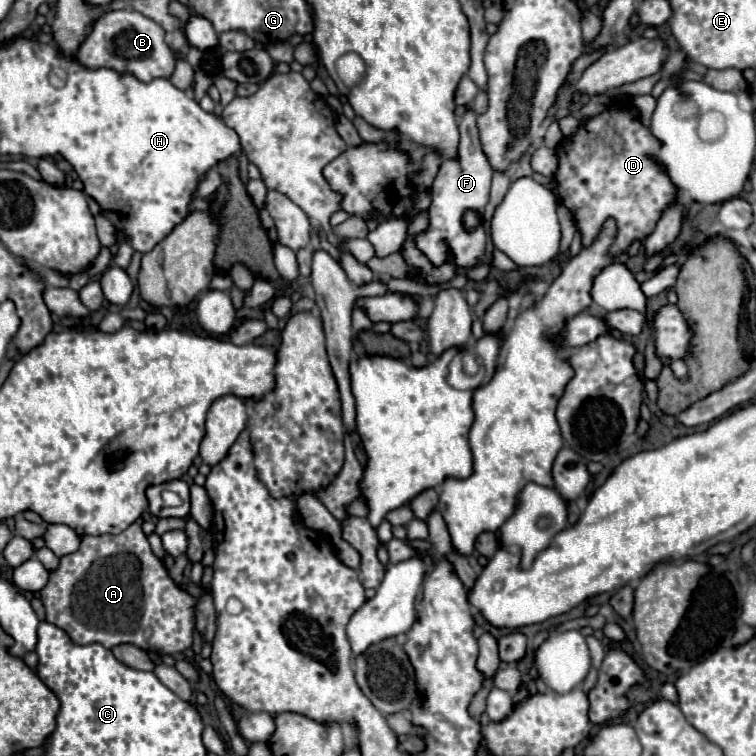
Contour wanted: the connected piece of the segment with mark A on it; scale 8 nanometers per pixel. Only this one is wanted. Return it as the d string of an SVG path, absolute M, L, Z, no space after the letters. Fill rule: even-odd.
M130 524L124 532L112 536L82 536L80 548L60 558L56 570L50 572L48 584L40 590L40 600L46 608L46 622L62 628L74 644L102 644L114 648L118 644L134 644L146 652L176 654L192 646L194 640L194 598L178 588L168 576L160 558L150 550L140 524Z

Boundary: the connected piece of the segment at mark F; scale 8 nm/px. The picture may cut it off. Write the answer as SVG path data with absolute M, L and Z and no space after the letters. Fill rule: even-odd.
M472 110L466 112L458 128L460 128L458 160L444 160L440 164L440 170L430 188L432 204L428 208L428 228L414 236L414 244L434 266L442 266L452 260L458 268L474 268L484 260L486 254L486 232L482 216L484 206L488 204L490 180L494 170L482 152L476 128L476 114ZM468 210L480 218L480 224L472 230L464 226L464 214Z

